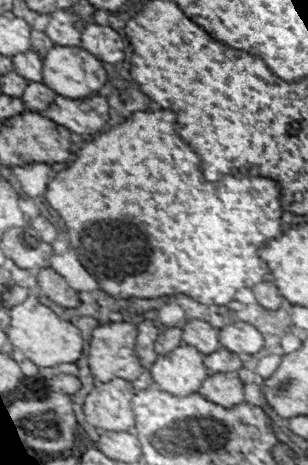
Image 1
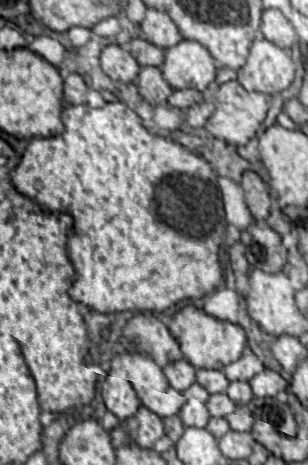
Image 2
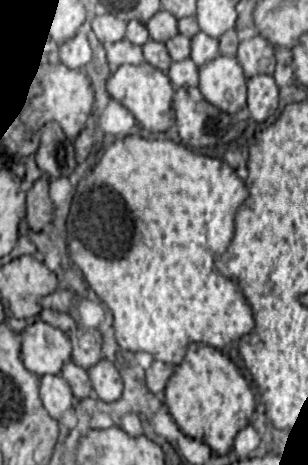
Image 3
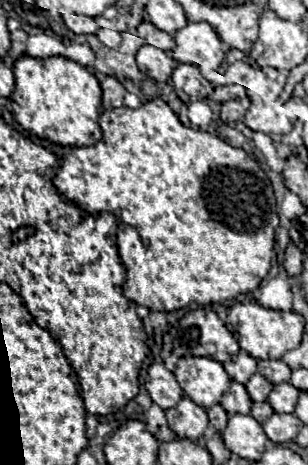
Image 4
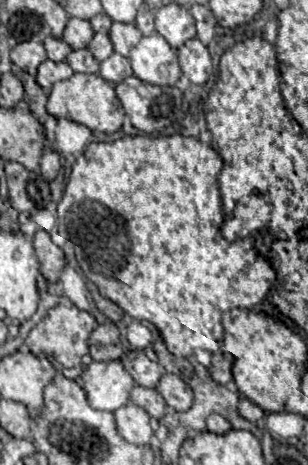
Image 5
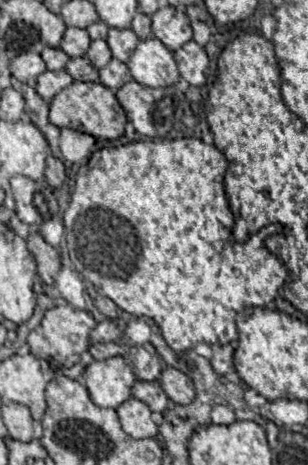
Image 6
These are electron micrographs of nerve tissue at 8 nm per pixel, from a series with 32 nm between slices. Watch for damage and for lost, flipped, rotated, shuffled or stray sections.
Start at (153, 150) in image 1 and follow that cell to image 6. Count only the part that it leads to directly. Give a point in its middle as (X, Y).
(148, 222)

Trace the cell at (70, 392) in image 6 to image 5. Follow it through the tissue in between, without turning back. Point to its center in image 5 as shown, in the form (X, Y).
(84, 449)

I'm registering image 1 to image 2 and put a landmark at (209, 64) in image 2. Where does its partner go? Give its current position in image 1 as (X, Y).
(162, 381)

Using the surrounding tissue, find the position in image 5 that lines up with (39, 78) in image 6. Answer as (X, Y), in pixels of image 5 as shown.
(40, 66)

